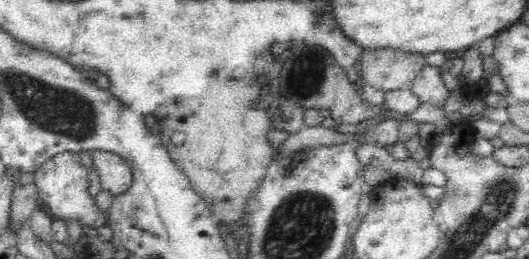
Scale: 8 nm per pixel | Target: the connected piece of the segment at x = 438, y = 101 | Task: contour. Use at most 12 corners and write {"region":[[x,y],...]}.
{"region":[[426,64],[411,85],[420,103],[443,108],[450,92]]}

